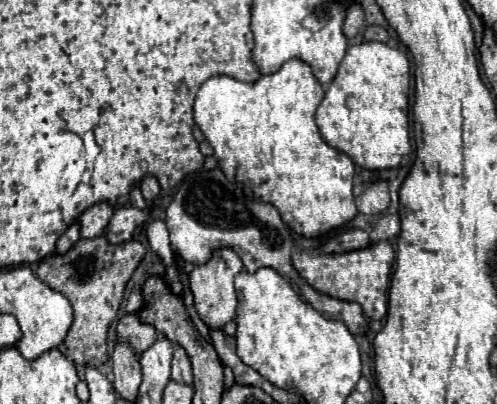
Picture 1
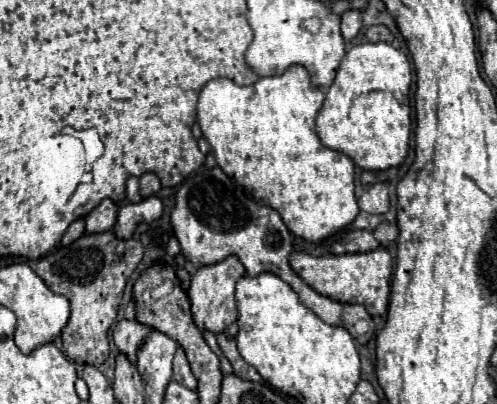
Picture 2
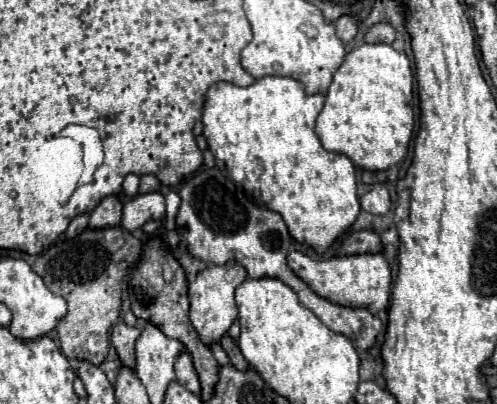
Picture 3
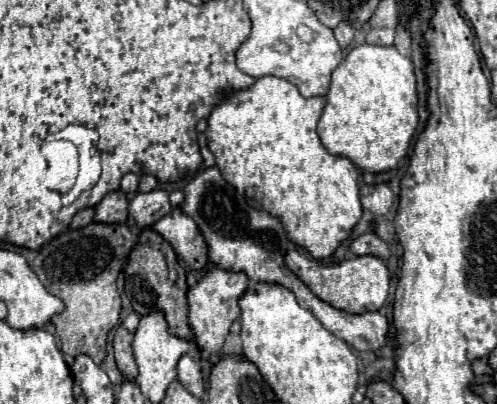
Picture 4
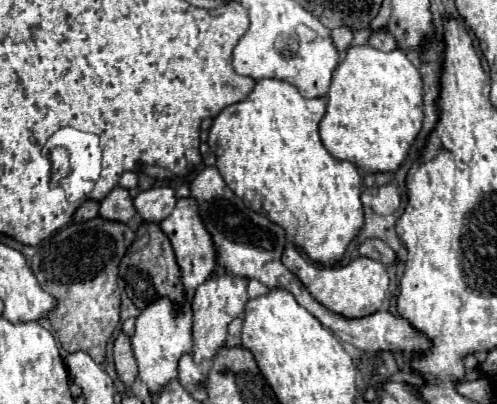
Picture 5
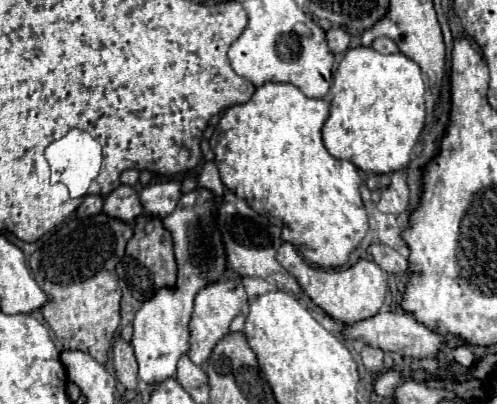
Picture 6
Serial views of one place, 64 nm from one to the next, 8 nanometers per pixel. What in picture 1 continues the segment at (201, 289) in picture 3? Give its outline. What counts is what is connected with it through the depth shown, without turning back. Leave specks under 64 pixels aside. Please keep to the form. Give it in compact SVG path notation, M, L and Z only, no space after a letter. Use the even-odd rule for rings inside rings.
M222 248L222 250L216 250L214 256L206 264L196 266L190 272L190 288L194 294L194 306L196 306L198 316L202 318L202 322L208 328L222 330L230 320L236 318L238 300L236 300L236 292L234 292L234 278L242 270L244 270L244 264L242 264L240 256L230 248Z

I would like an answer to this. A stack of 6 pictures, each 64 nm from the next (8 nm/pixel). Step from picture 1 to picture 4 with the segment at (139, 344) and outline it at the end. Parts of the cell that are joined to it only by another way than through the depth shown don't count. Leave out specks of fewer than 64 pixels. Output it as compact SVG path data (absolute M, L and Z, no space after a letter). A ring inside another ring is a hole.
M118 326L114 334L114 356L116 356L116 364L122 376L134 382L138 376L138 368L136 368L134 352L132 352L132 334L124 326Z

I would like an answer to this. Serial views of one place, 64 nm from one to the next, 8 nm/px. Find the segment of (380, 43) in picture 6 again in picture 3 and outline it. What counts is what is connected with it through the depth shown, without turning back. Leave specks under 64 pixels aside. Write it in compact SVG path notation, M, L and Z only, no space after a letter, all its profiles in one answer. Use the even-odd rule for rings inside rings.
M374 24L368 32L366 32L366 38L364 38L368 44L378 44L378 42L384 42L384 44L392 44L394 40L394 28L390 24Z

